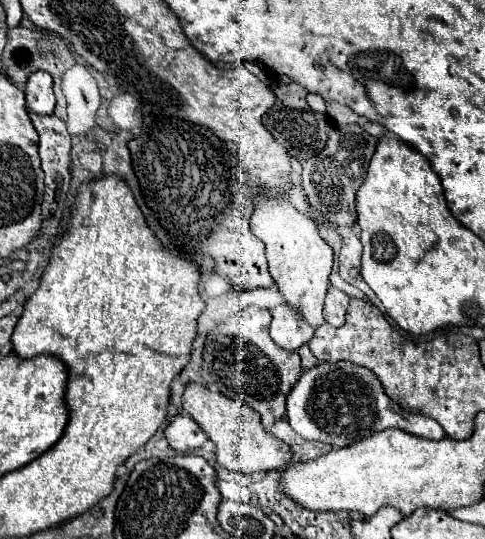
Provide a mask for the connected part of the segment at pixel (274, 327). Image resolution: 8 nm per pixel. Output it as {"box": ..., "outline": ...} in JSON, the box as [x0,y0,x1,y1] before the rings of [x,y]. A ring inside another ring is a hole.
{"box":[270,304,314,352],"outline":[[[280,304],[272,312],[272,324],[270,324],[270,338],[288,352],[296,352],[300,346],[308,344],[314,336],[314,330],[294,314],[286,304]]]}

